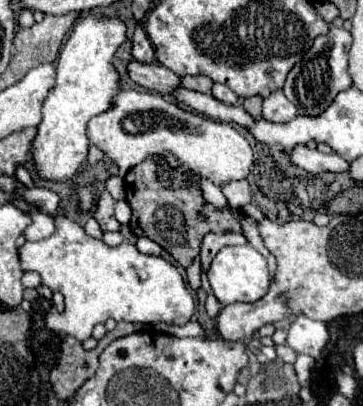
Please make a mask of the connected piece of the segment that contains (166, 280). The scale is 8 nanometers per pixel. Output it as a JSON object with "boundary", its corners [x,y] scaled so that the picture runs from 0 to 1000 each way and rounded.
{"boundary":[[[152,532],[152,557],[157,567],[146,581],[102,596],[69,596],[52,611],[58,660],[69,670],[107,670],[124,704],[179,729],[176,768],[132,766],[124,776],[135,813],[229,842],[251,828],[256,798],[289,793],[300,778],[322,793],[455,793],[482,803],[504,803],[526,788],[537,744],[488,655],[444,631],[388,626],[361,596],[295,606],[289,596],[240,581],[212,547],[196,547],[179,532]]]}

